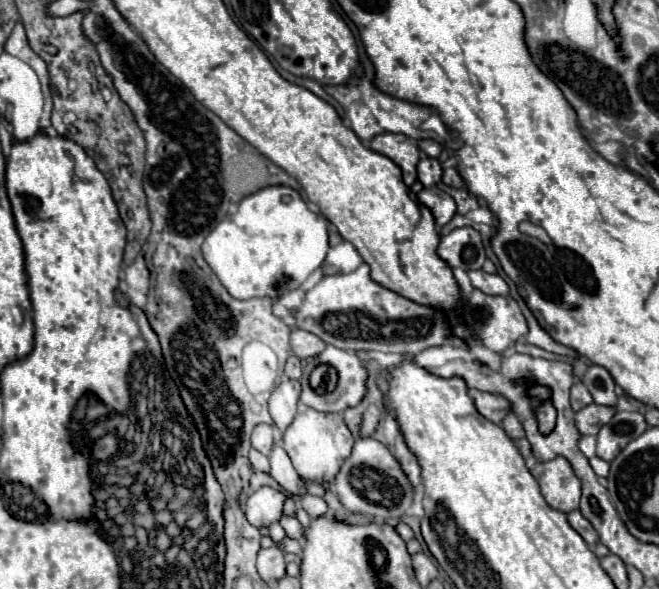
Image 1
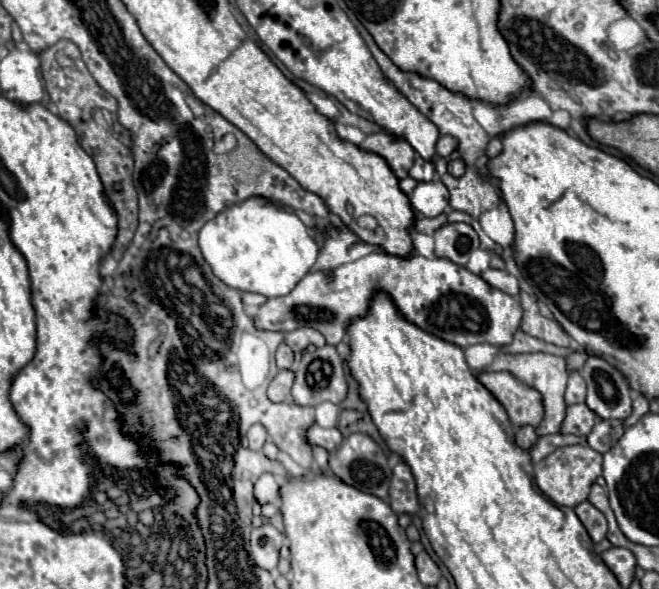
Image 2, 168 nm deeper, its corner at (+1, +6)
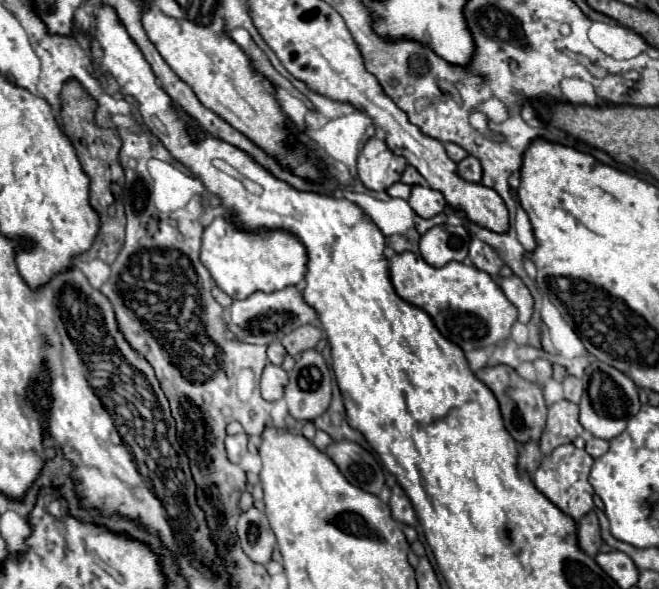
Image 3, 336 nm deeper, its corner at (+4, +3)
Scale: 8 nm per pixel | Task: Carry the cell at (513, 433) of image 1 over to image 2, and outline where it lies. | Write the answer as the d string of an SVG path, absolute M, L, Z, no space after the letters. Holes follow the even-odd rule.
M526 424L526 428L518 428L516 430L516 442L518 442L518 446L528 450L536 440L538 440L538 436L536 436L534 428L530 428L528 424Z

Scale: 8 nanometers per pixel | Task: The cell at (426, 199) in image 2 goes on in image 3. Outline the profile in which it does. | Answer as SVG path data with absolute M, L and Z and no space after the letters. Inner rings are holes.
M415 185L411 189L411 197L409 197L409 205L413 207L413 211L423 217L423 219L429 219L429 217L435 217L437 213L443 213L445 209L445 199L439 191L431 189L431 187L421 187L421 185Z

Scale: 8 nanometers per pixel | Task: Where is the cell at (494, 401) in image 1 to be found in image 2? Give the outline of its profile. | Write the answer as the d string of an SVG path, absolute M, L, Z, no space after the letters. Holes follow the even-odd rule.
M482 372L476 378L504 406L510 422L516 428L524 424L530 424L530 426L540 424L542 398L534 388L522 384L508 372Z

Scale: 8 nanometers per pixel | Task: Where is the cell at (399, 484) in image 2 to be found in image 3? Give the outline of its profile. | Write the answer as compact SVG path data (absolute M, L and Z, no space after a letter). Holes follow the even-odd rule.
M395 485L395 487L391 489L389 507L391 507L391 513L393 513L393 517L395 517L397 521L401 521L401 523L405 523L405 525L413 525L413 527L417 525L417 515L415 515L415 511L413 511L413 505L411 505L409 497L405 495L405 491L403 491L399 485Z

